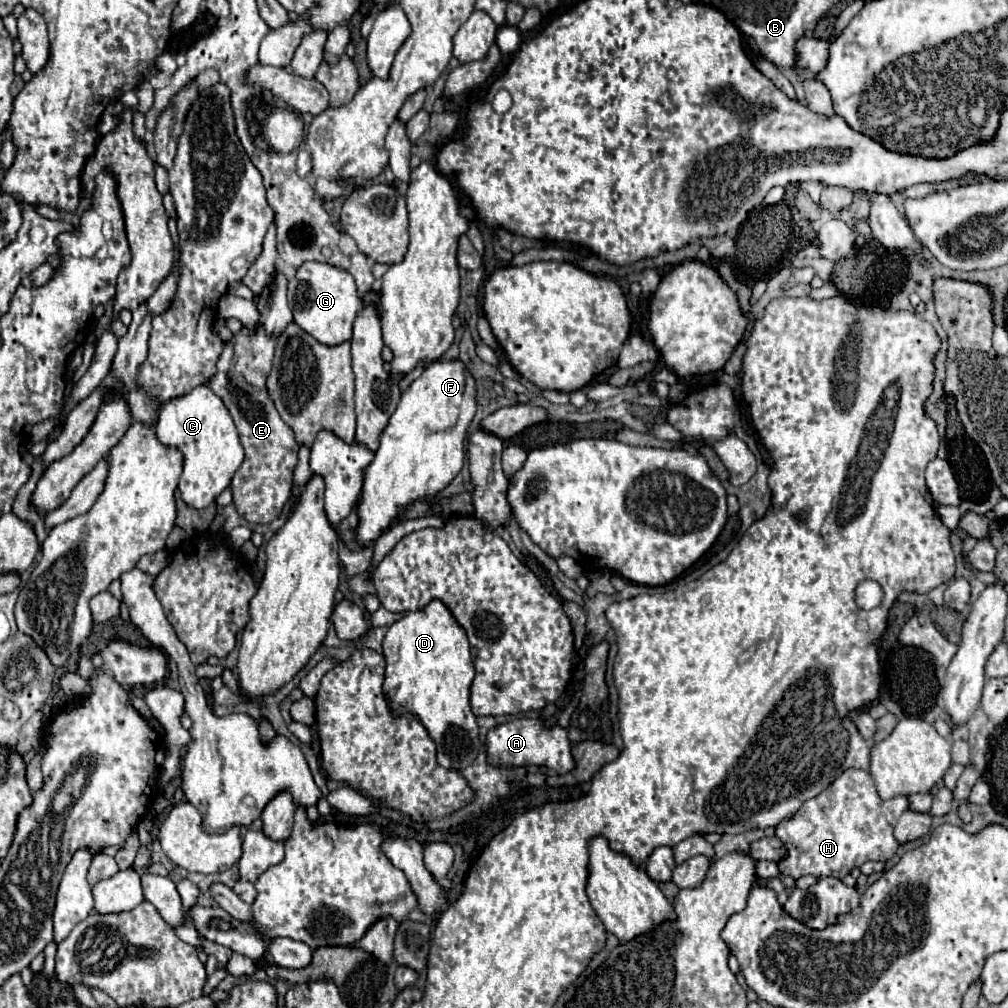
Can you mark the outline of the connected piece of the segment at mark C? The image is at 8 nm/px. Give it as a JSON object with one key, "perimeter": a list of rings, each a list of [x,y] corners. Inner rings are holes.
{"perimeter":[[[198,385],[190,395],[186,393],[162,403],[156,419],[156,437],[162,445],[174,447],[182,453],[184,461],[178,489],[182,501],[192,509],[206,509],[212,505],[218,495],[230,487],[230,481],[244,459],[244,449],[228,409],[206,385]]]}

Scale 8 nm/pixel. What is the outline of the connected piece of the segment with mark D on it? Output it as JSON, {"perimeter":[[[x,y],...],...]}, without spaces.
{"perimeter":[[[432,601],[424,611],[406,613],[396,621],[388,629],[382,647],[386,659],[384,695],[392,715],[418,717],[436,743],[438,765],[462,773],[476,761],[482,749],[476,717],[470,707],[474,665],[464,629],[456,623],[444,603]]]}

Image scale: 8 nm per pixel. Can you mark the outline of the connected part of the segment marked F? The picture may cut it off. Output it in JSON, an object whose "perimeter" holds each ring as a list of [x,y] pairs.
{"perimeter":[[[440,361],[432,363],[402,395],[398,409],[390,417],[388,425],[380,435],[380,447],[372,459],[372,463],[364,469],[362,475],[362,491],[358,511],[358,527],[356,527],[356,543],[364,549],[376,545],[376,541],[404,515],[404,509],[420,499],[434,497],[442,487],[448,487],[450,481],[460,473],[464,465],[464,439],[466,429],[476,413],[476,391],[474,379],[466,371],[460,361]]]}

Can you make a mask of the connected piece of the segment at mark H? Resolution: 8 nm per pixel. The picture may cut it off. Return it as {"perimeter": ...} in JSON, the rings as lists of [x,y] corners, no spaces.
{"perimeter":[[[846,769],[826,791],[808,799],[790,821],[776,827],[776,837],[782,839],[786,849],[788,849],[786,859],[778,861],[782,877],[792,875],[794,879],[798,879],[802,875],[816,875],[818,879],[822,879],[822,877],[844,879],[854,867],[860,867],[866,861],[892,859],[898,851],[898,841],[894,839],[892,831],[894,831],[902,811],[906,811],[906,809],[908,809],[908,799],[902,795],[888,799],[888,801],[882,801],[876,787],[874,787],[874,779],[868,771]]]}

